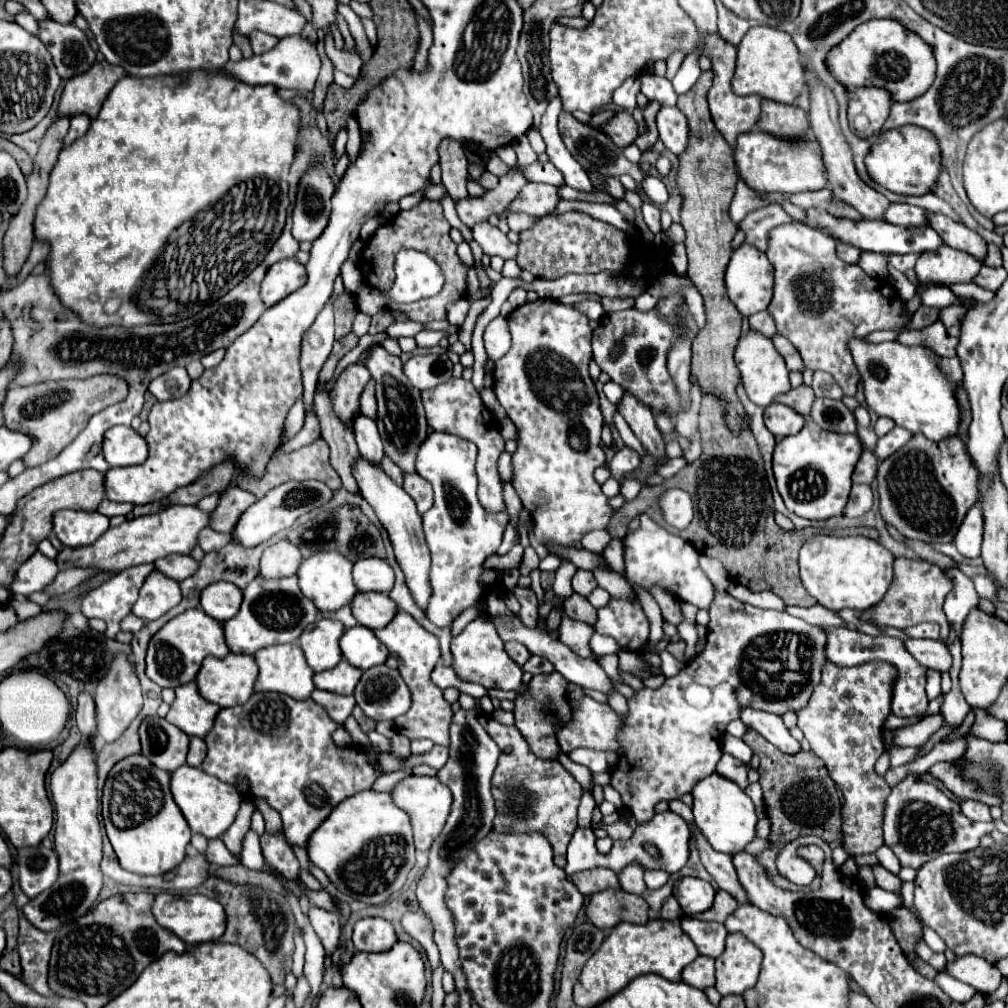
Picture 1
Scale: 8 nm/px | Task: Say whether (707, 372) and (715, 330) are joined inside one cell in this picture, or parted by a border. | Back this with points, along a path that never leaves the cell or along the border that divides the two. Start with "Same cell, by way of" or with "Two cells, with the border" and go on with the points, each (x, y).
Same cell, by way of (714, 351)

